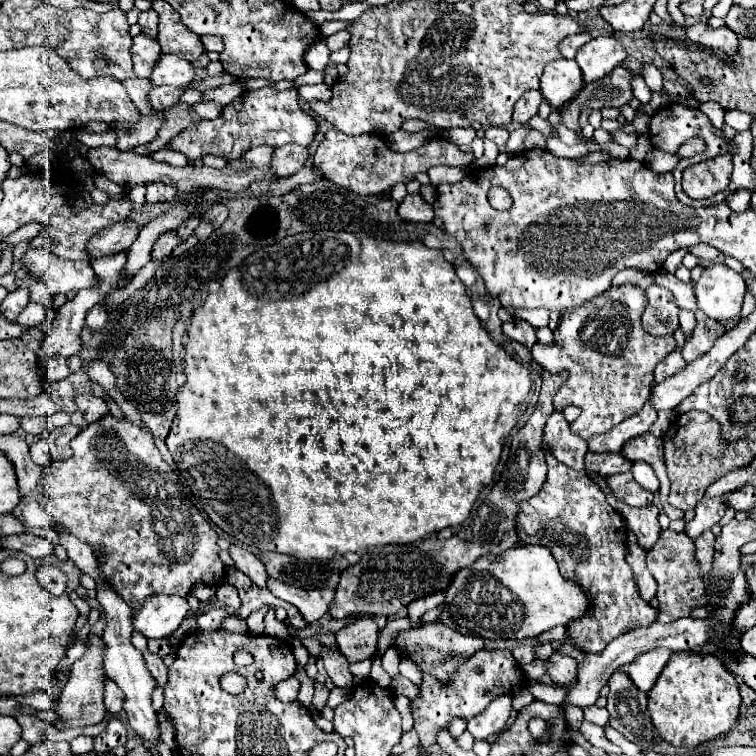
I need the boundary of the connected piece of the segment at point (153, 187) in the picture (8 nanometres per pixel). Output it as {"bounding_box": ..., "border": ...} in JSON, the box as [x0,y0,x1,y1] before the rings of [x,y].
{"bounding_box":[147,182,175,202],"border":[[[149,182],[147,184],[147,202],[173,202],[175,190],[171,186],[165,184],[157,184],[157,182]]]}

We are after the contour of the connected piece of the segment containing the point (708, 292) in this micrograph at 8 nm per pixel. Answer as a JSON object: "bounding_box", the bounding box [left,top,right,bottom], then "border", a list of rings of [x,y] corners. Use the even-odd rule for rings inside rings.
{"bounding_box":[695,262,745,322],"border":[[[717,262],[709,264],[707,272],[695,284],[695,296],[699,308],[713,320],[727,322],[737,318],[743,306],[745,280],[729,266]]]}

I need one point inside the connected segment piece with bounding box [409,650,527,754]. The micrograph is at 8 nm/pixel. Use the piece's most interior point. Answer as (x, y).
(469, 691)

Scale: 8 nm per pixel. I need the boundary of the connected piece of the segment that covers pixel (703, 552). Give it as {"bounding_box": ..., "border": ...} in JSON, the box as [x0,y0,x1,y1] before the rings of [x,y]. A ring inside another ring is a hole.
{"bounding_box":[695,530,715,576],"border":[[[711,530],[703,532],[703,536],[699,536],[695,540],[695,546],[697,546],[697,560],[701,564],[701,576],[707,576],[709,568],[711,568],[711,558],[713,558],[713,540],[715,540],[715,534]]]}

